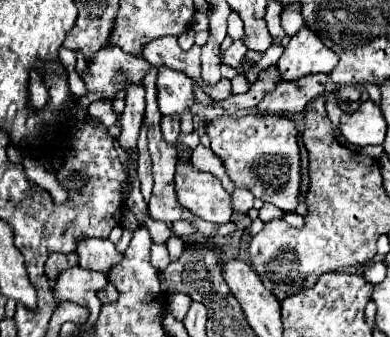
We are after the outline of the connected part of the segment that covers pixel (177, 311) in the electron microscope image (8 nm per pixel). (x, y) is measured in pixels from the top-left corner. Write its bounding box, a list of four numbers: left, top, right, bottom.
[171,293,191,321]

